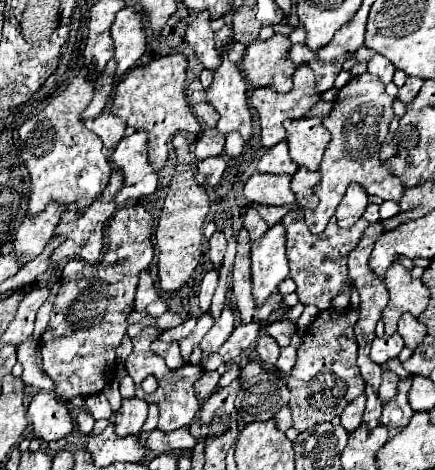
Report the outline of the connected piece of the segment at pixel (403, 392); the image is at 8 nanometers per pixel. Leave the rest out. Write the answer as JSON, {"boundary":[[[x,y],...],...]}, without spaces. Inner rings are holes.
{"boundary":[[[404,378],[398,382],[398,396],[388,402],[382,410],[382,416],[380,416],[380,424],[384,424],[386,428],[404,428],[410,418],[412,418],[412,412],[408,408],[408,390],[410,390],[410,384],[412,384],[412,378]]]}

